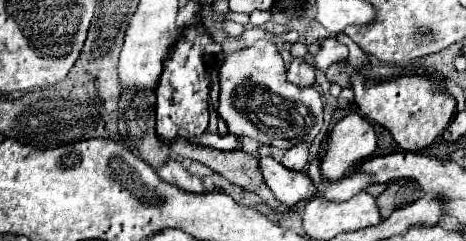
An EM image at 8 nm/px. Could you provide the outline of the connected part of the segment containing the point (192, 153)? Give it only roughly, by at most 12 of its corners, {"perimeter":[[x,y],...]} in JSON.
{"perimeter":[[171,141],[179,157],[199,161],[265,205],[289,211],[267,189],[259,159],[245,151],[219,151]]}

